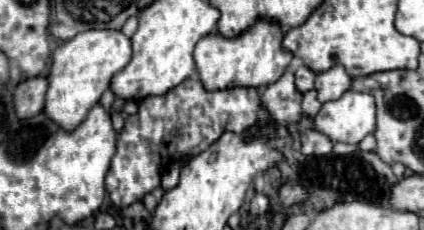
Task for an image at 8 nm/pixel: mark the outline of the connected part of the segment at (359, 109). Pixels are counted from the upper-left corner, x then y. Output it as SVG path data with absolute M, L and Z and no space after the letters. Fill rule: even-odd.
M347 90L339 100L325 102L313 118L315 130L331 138L331 142L359 144L367 134L375 132L375 102L367 92Z

